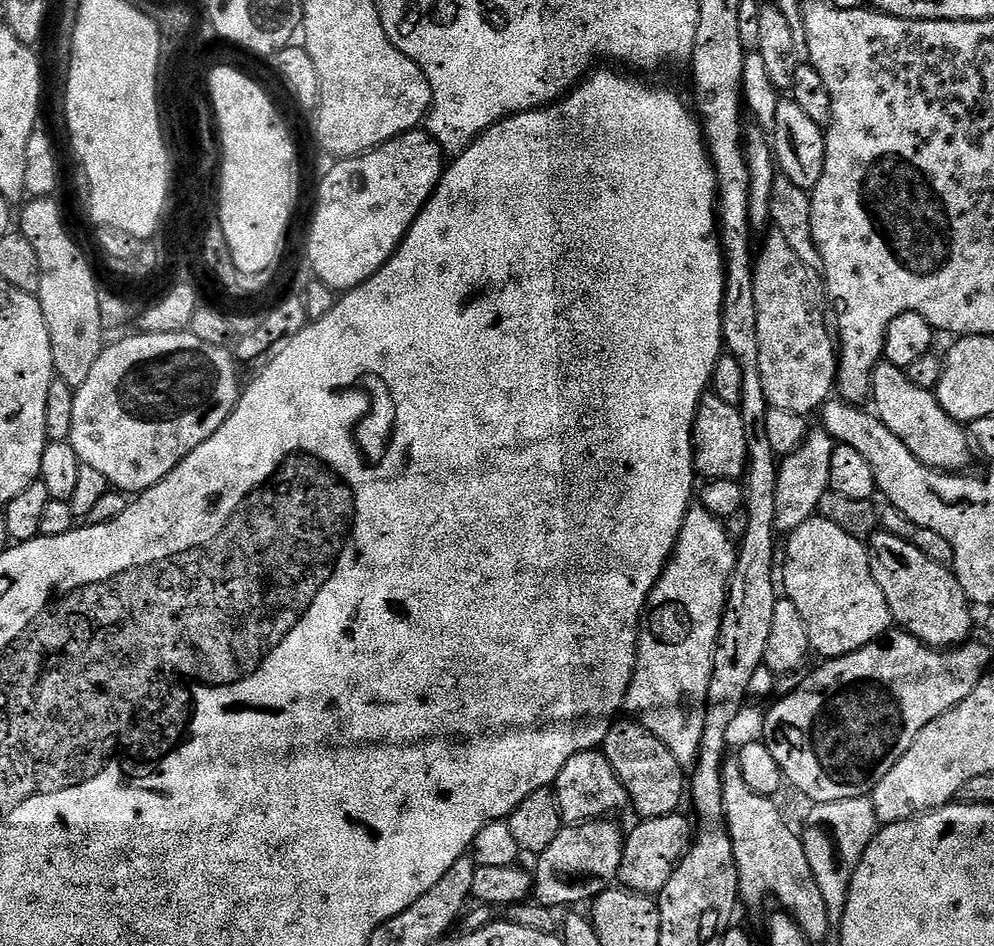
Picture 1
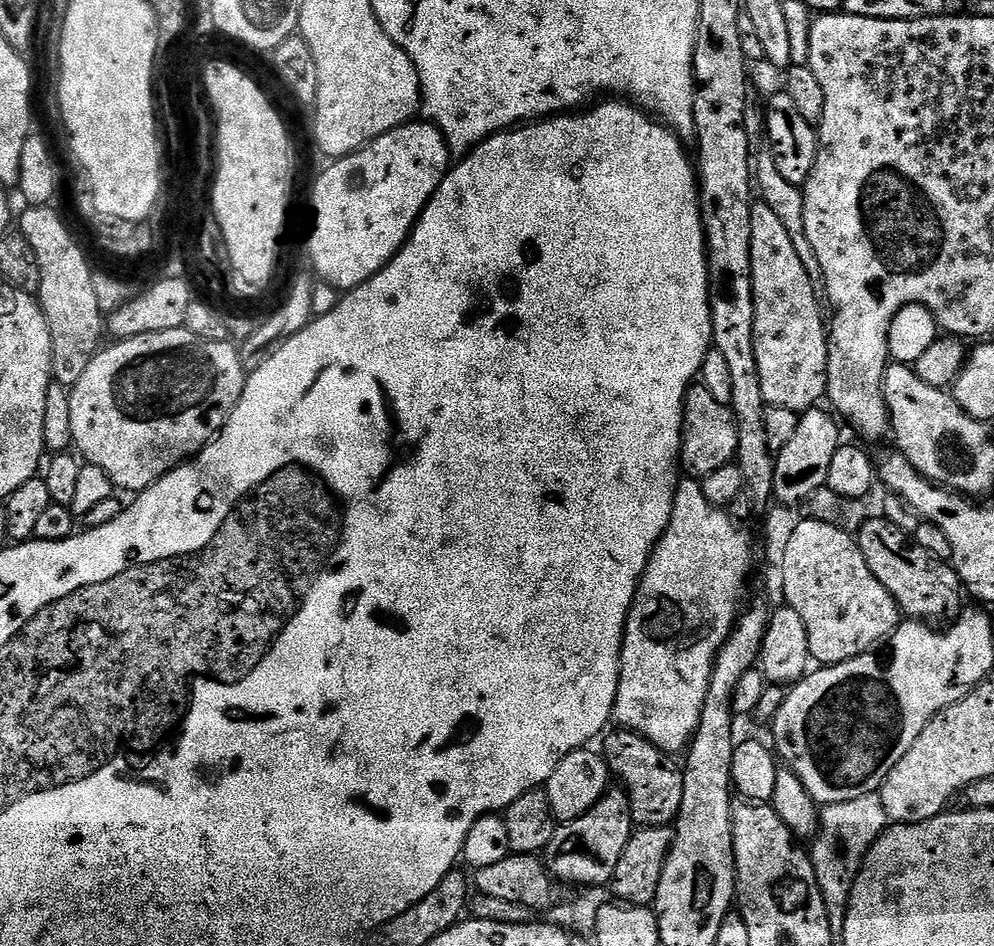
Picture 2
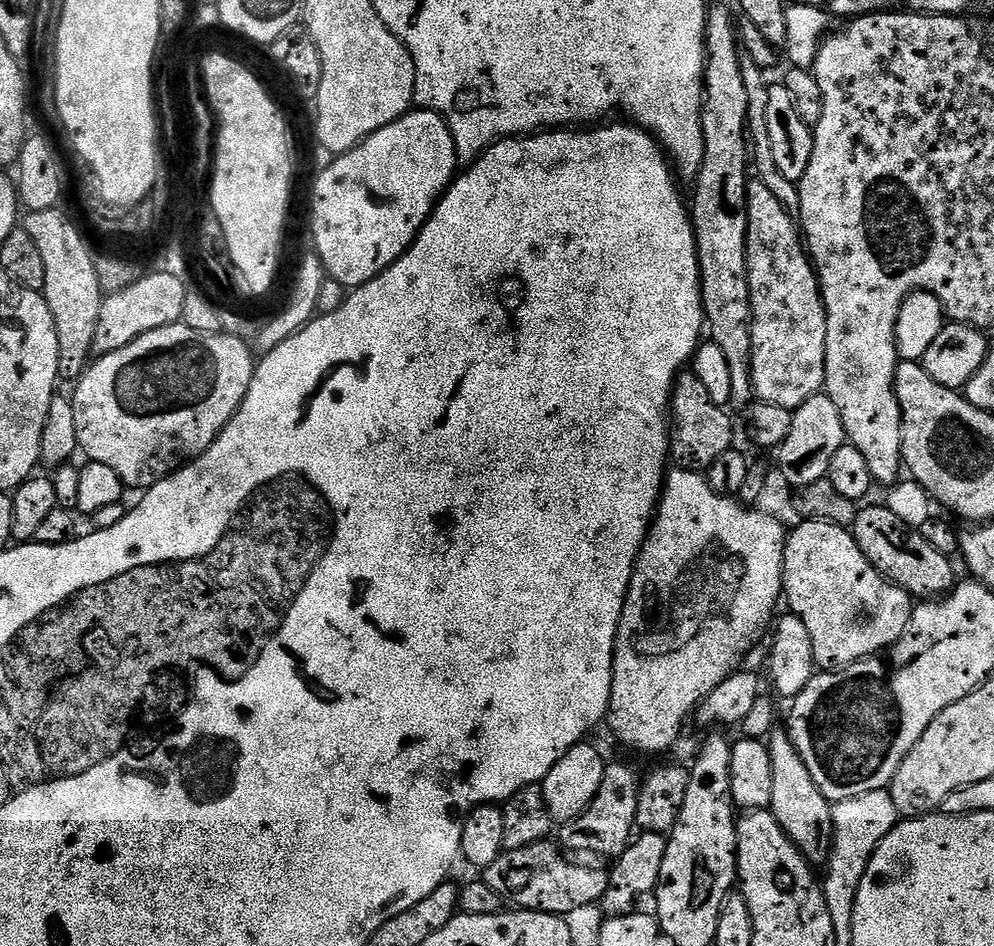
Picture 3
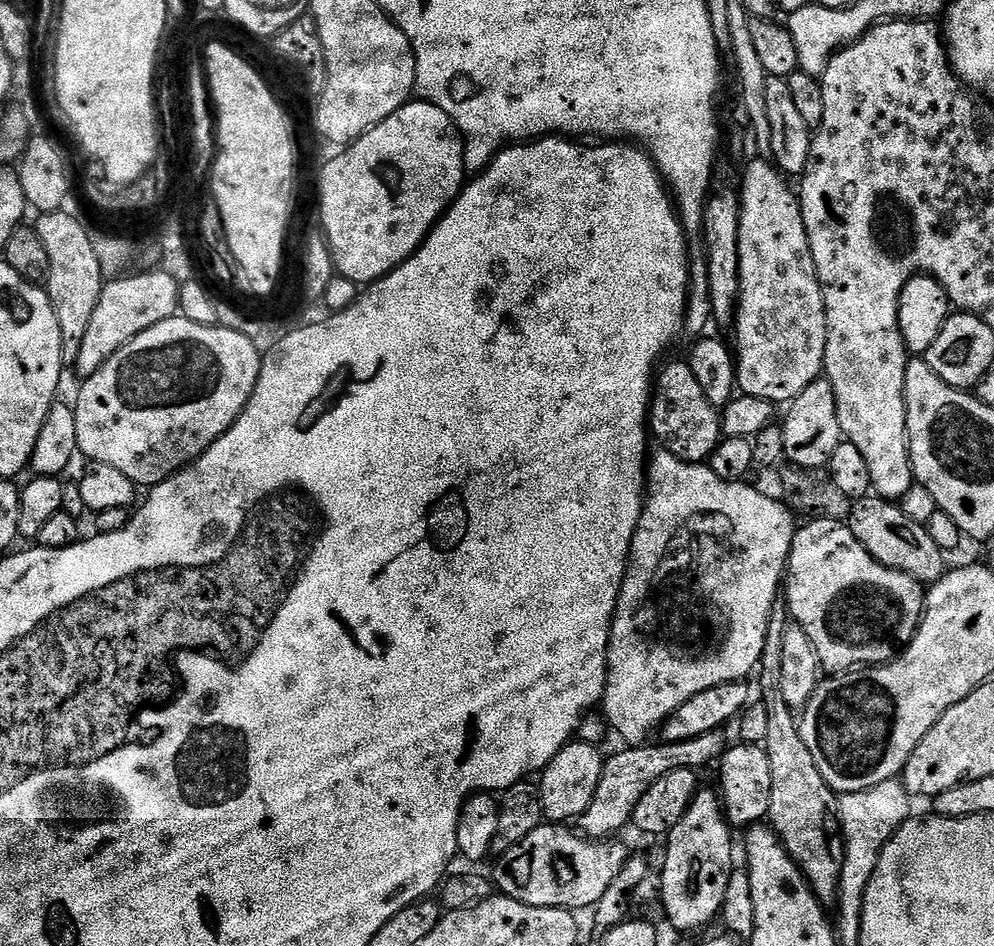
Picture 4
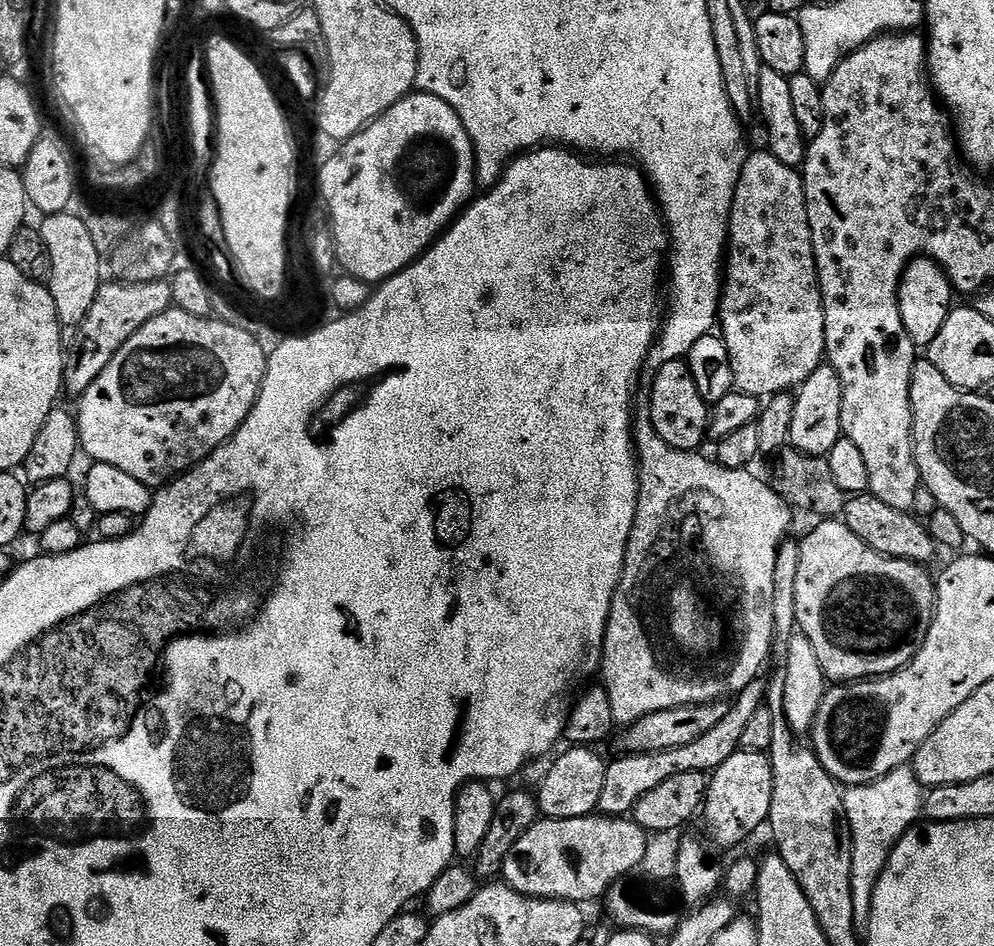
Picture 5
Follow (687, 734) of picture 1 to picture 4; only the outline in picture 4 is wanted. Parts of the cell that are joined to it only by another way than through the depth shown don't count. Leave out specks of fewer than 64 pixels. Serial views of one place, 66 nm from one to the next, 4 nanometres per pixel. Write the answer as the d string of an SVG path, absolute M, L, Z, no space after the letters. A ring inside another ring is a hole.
M656 450L651 453L650 459L646 465L646 499L644 501L644 509L638 518L638 526L636 533L632 539L632 552L628 555L628 569L624 575L624 584L620 587L620 597L616 603L616 612L612 615L612 633L608 636L608 681L604 687L604 698L602 701L602 715L611 731L616 732L624 739L623 743L628 746L637 744L647 744L653 739L652 731L659 729L668 721L675 712L682 706L682 702L690 702L690 698L694 698L694 694L702 694L706 690L710 690L719 684L735 684L737 682L747 681L748 672L755 673L760 667L760 659L762 658L762 650L766 646L766 630L770 626L770 614L774 602L781 595L782 581L786 576L788 567L788 555L792 549L792 543L796 537L797 521L794 519L793 513L790 511L787 503L772 498L766 498L765 494L760 494L758 489L748 482L735 484L734 482L726 482L722 478L718 478L718 474L714 474L714 470L707 463L687 464L679 460L674 454L663 450Z

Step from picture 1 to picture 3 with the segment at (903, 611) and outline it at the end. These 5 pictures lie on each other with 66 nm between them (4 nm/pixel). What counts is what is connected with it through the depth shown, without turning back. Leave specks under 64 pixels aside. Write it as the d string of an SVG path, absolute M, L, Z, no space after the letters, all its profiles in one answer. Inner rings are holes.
M886 506L880 508L861 507L856 514L856 521L850 529L864 557L875 566L881 574L898 587L906 589L913 598L940 598L952 591L952 563L943 556L920 531L907 525Z

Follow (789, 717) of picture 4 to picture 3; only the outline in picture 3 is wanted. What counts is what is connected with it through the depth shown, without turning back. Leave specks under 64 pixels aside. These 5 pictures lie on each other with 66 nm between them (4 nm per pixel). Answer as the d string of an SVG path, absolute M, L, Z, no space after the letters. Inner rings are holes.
M784 730L773 731L772 735L767 737L768 753L770 754L770 770L774 782L772 783L772 802L770 811L772 817L782 826L782 830L798 846L801 854L807 858L808 863L813 866L827 865L828 855L832 853L832 804L814 786L814 778L810 778L810 770L806 770L806 762L798 754L798 750L792 745L792 741Z

